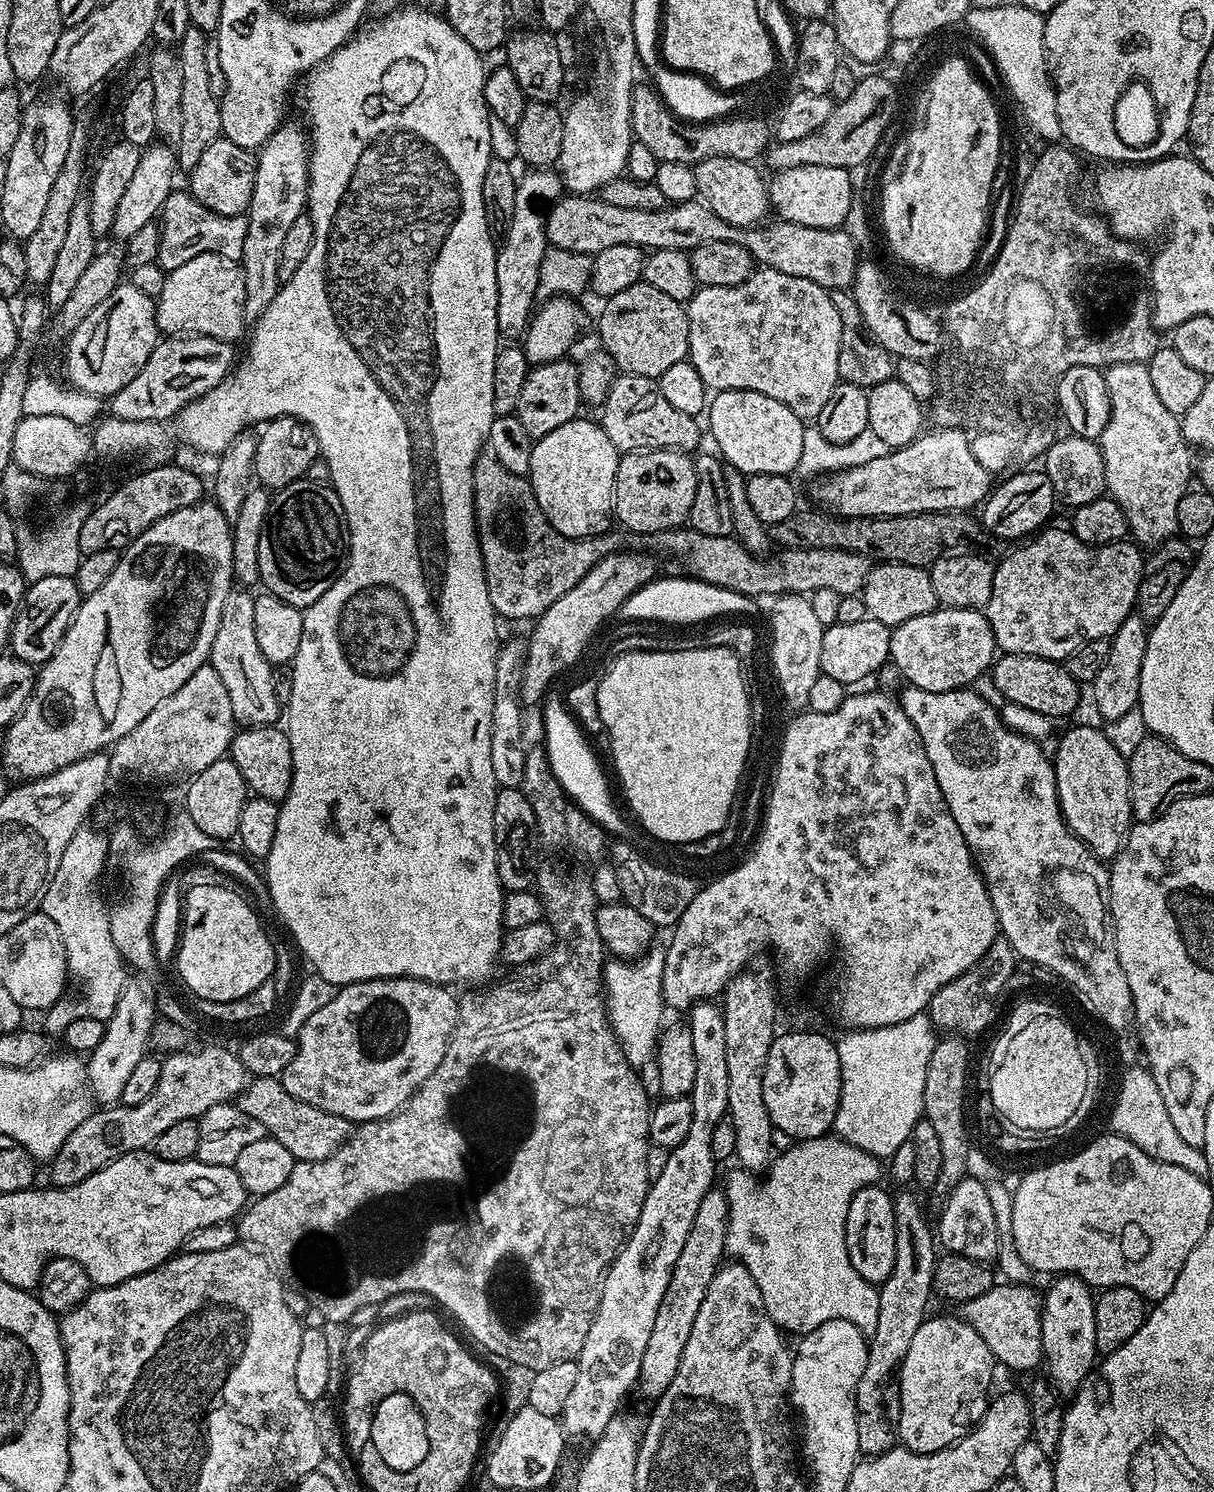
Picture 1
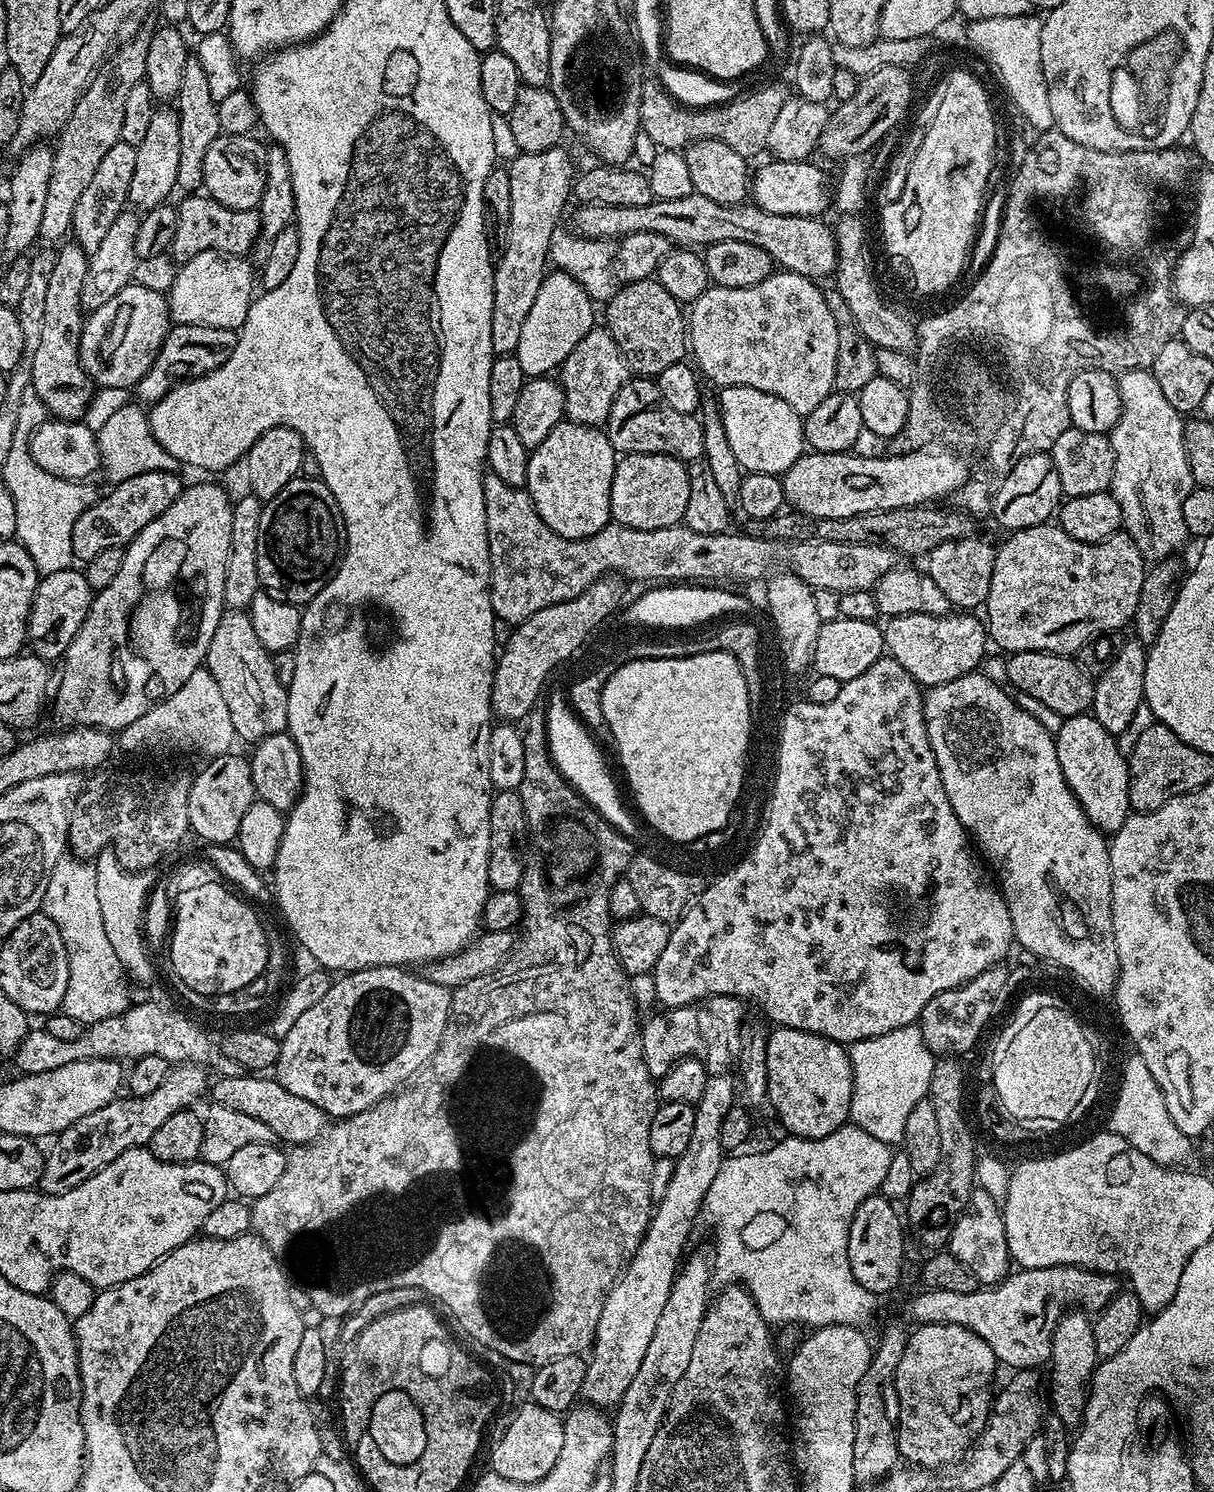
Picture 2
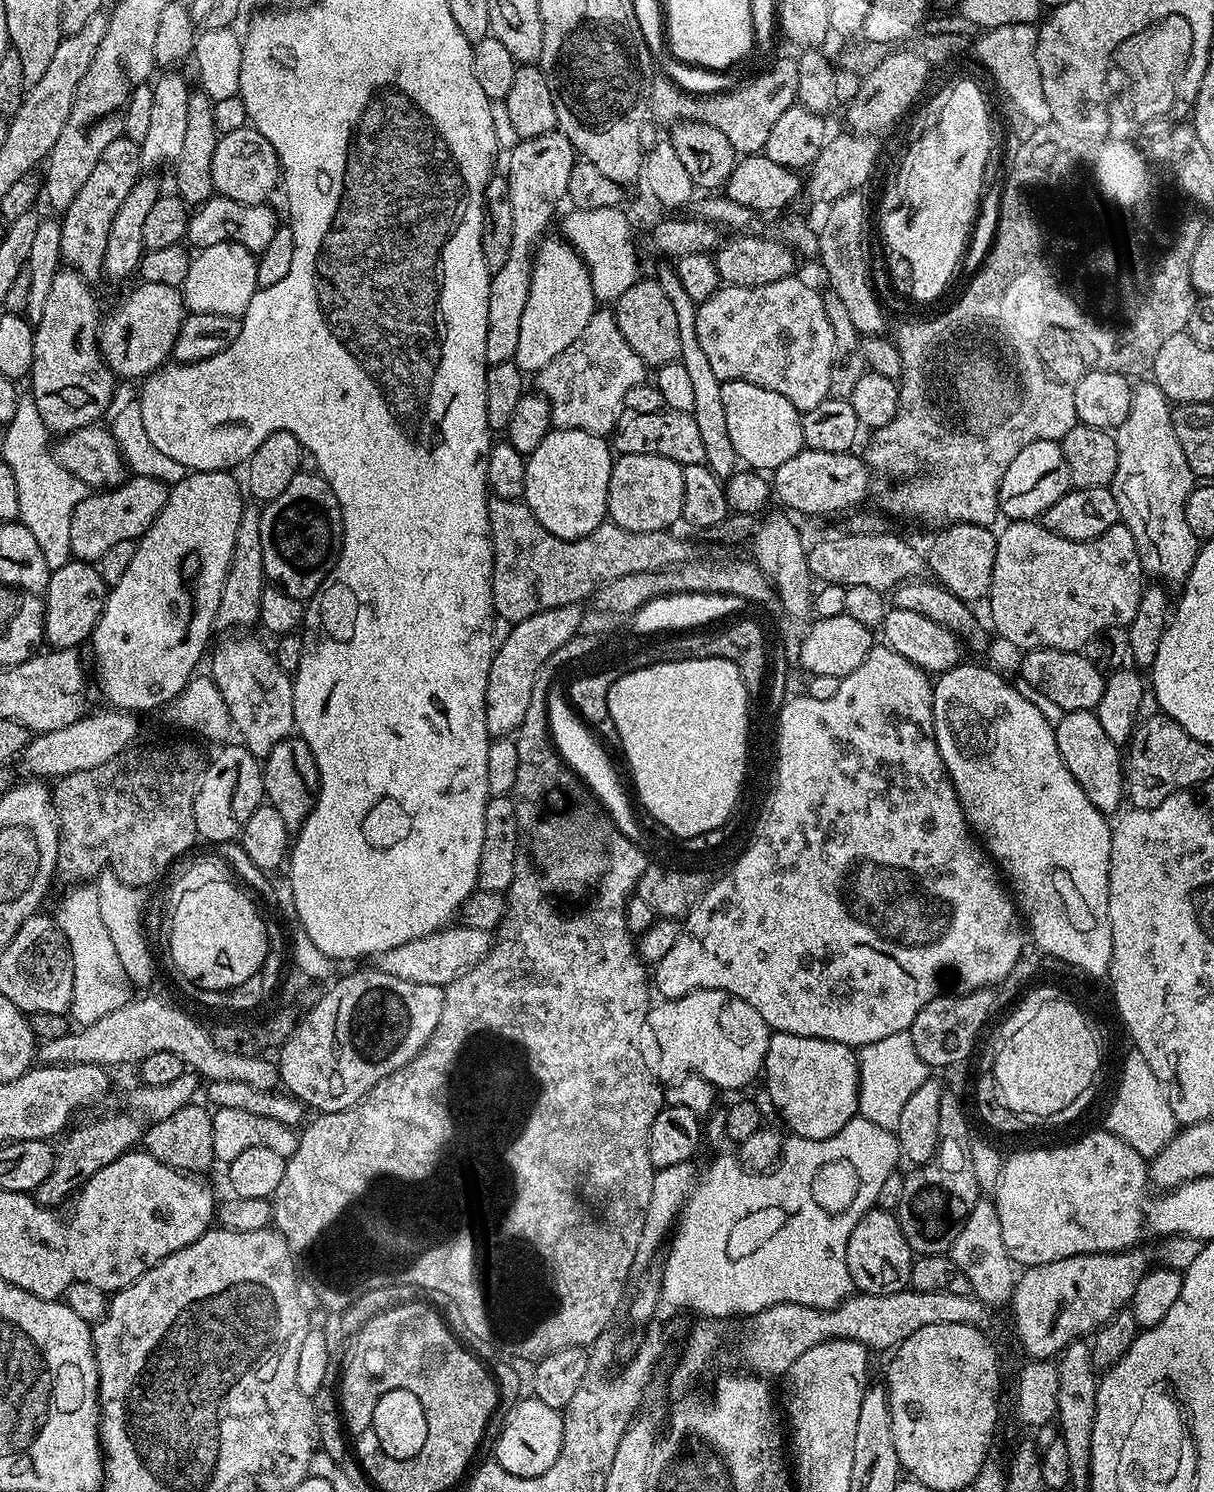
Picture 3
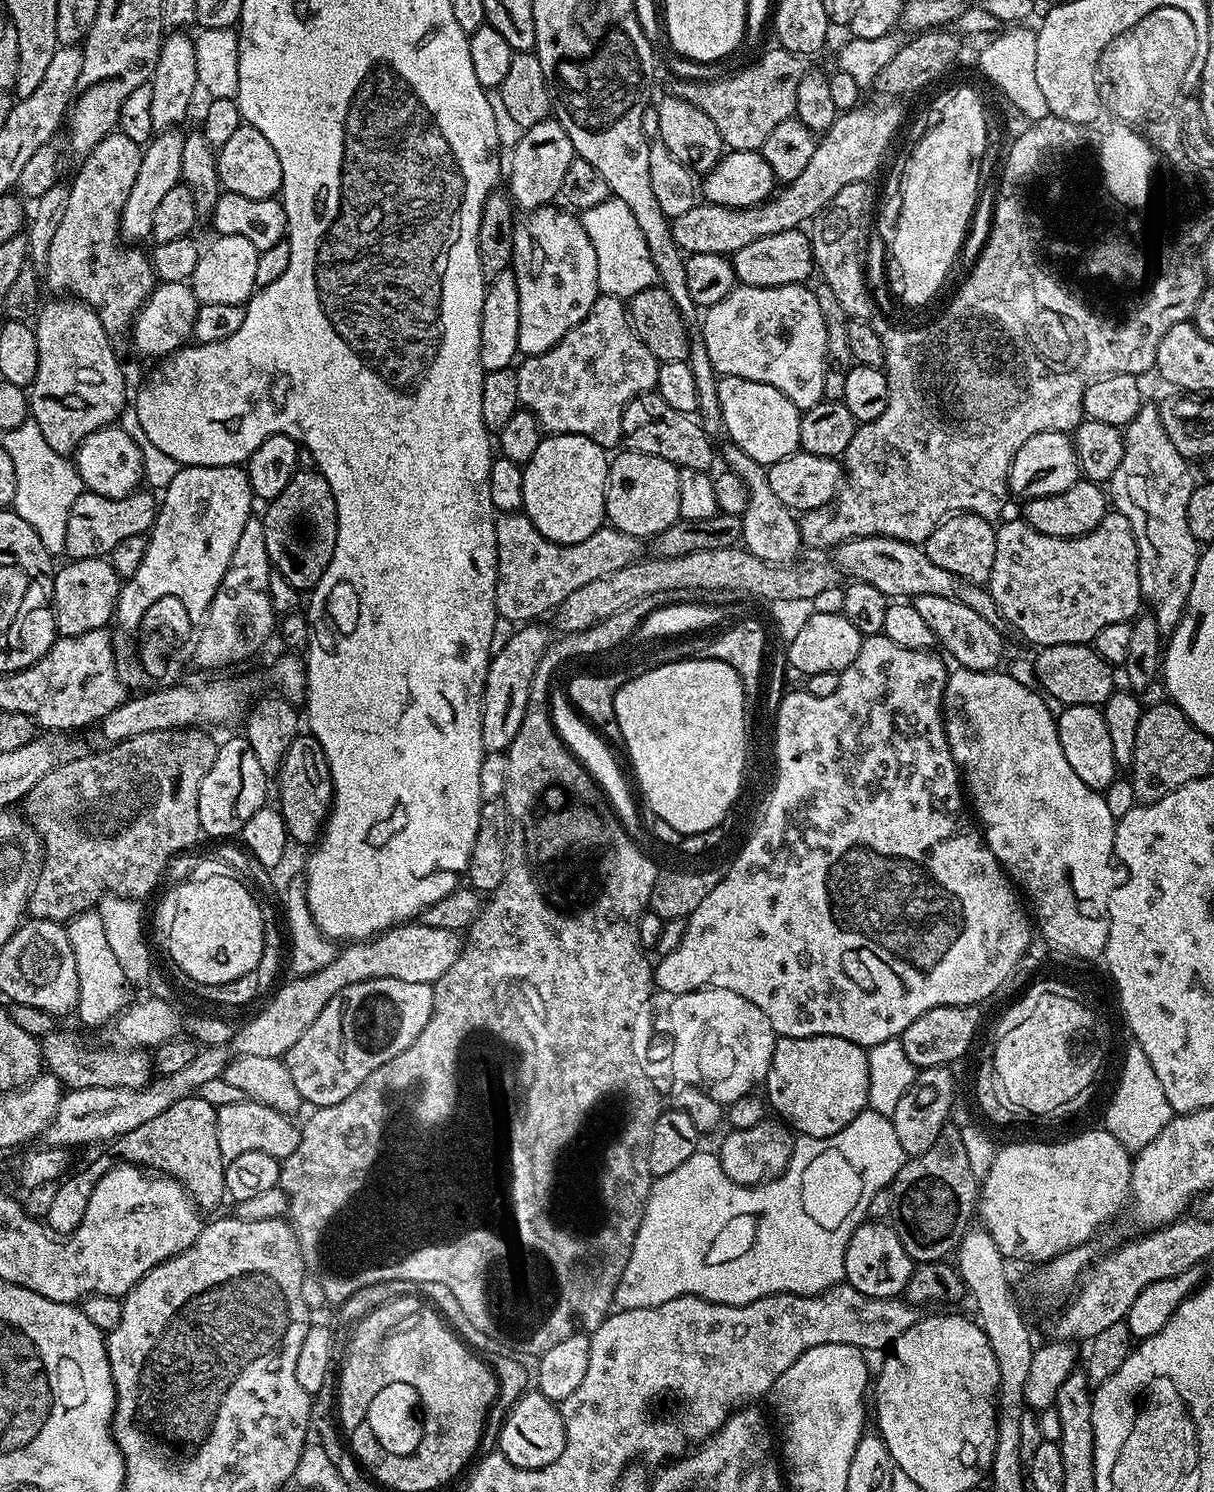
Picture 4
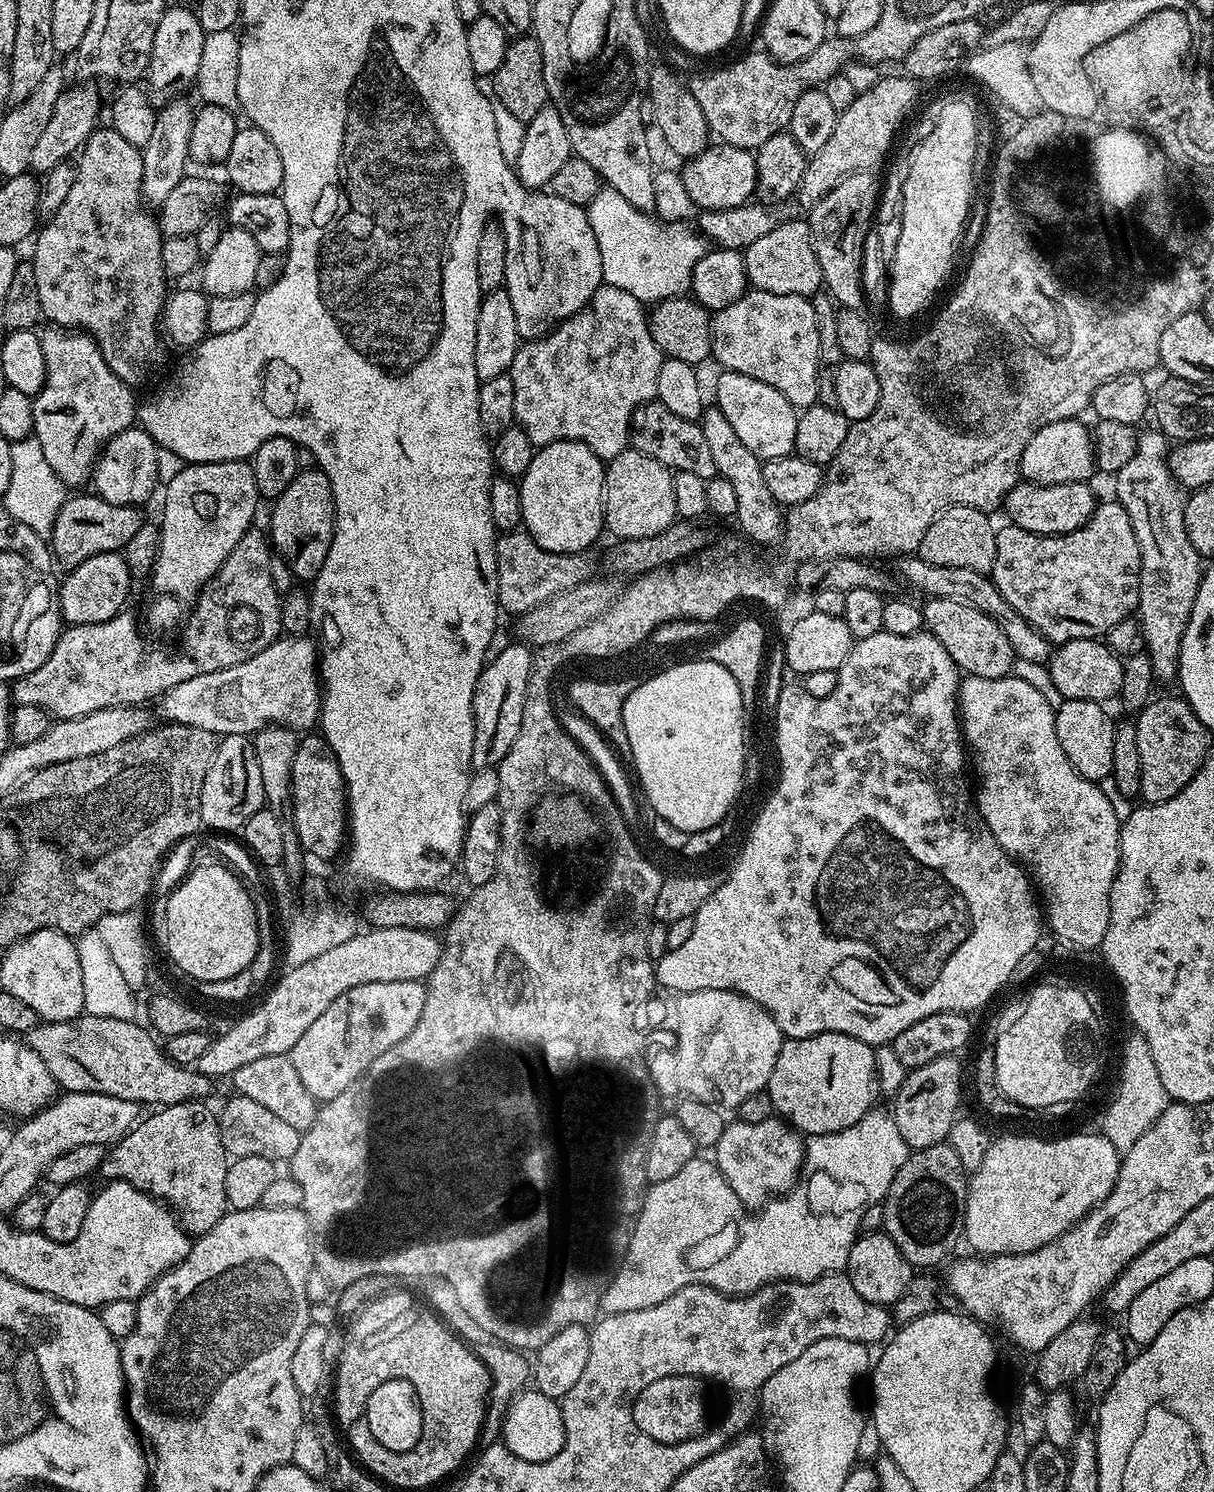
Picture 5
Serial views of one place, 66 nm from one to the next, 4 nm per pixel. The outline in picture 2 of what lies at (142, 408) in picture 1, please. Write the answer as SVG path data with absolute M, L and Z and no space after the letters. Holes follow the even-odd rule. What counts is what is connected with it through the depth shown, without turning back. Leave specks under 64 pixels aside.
M173 324L168 329L150 370L146 370L146 374L137 382L134 389L135 399L148 406L154 405L179 381L194 380L197 376L213 372L226 362L226 358L230 358L230 354L234 354L237 335L235 328Z

